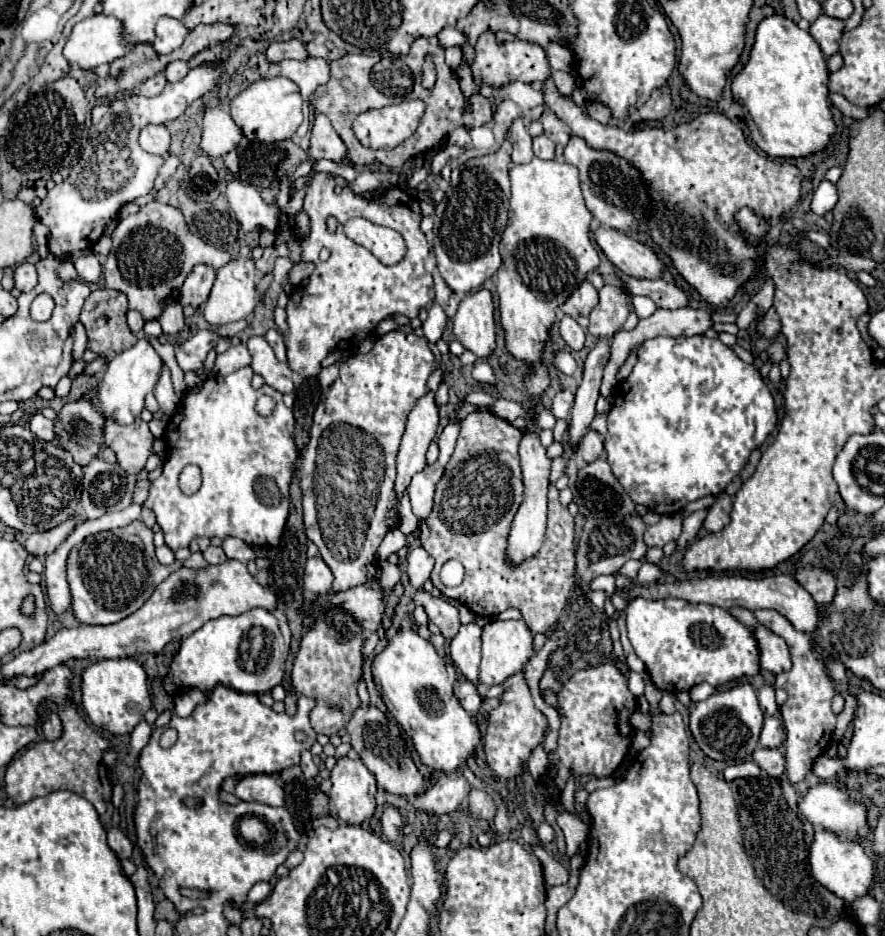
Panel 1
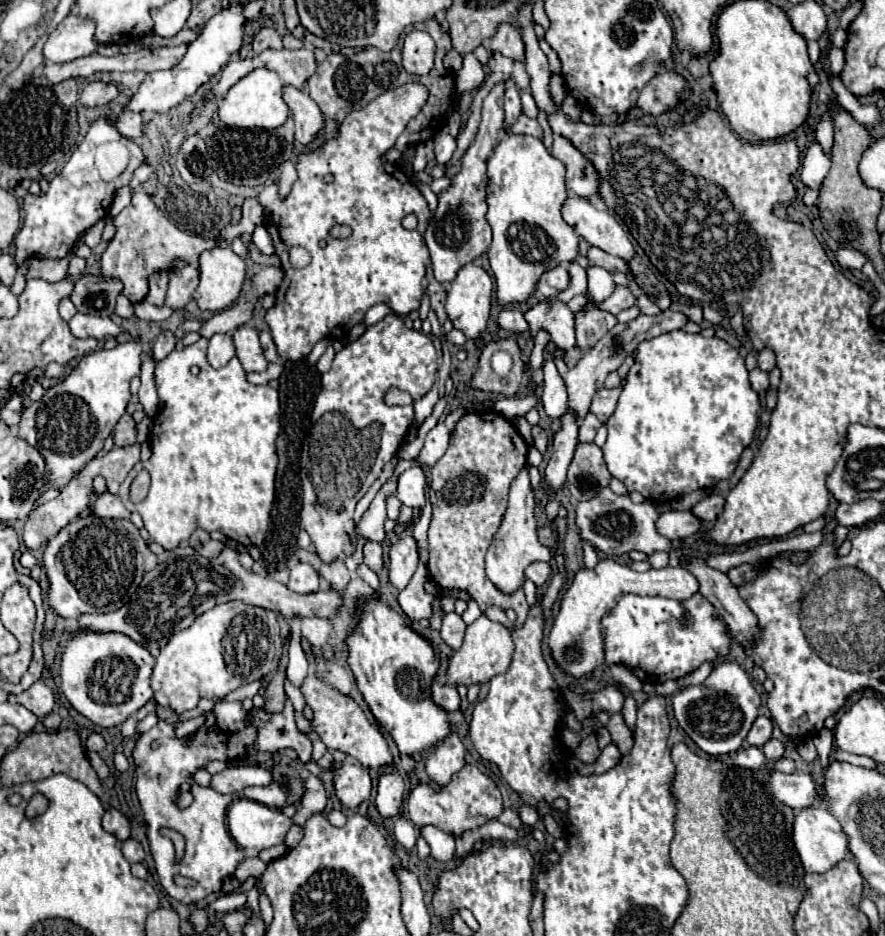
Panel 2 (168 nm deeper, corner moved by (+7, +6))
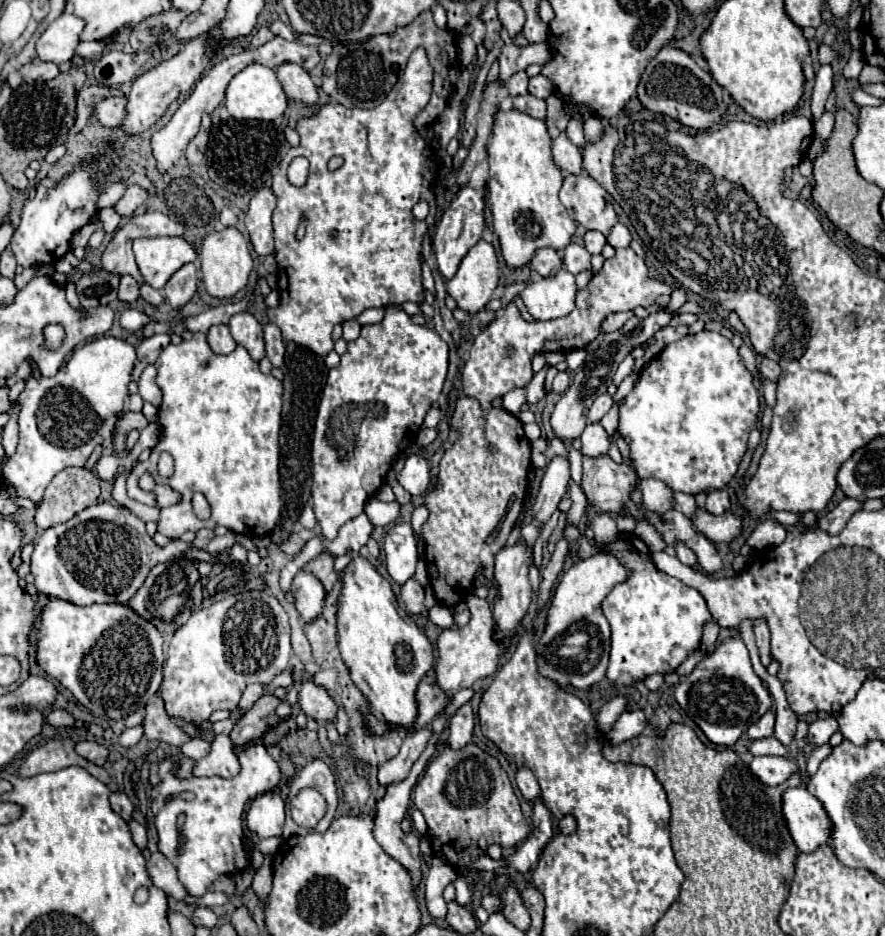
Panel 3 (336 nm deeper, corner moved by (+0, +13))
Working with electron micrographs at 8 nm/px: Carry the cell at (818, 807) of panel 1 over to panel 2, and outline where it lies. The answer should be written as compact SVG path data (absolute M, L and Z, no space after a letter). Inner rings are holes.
M773 772L771 786L775 798L779 798L785 806L793 810L805 810L807 806L813 806L817 800L821 800L819 786L809 772L797 772L797 774Z

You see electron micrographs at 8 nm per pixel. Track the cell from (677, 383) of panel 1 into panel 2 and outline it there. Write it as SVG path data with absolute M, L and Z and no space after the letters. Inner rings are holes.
M683 330L667 332L667 334L657 336L657 338L643 340L637 346L635 364L631 366L631 370L629 370L629 374L625 378L625 384L623 384L623 390L621 390L621 396L619 396L619 402L617 402L617 408L611 414L611 418L605 422L605 426L609 430L609 436L607 436L607 442L603 446L603 458L605 458L605 464L607 464L609 472L617 480L621 480L627 486L629 492L639 492L641 496L645 496L645 500L649 500L653 504L667 504L673 498L679 498L679 496L689 494L689 492L699 490L699 488L711 490L717 482L729 478L733 474L733 470L735 470L735 466L739 462L741 452L753 442L755 428L757 428L757 422L759 422L759 410L761 410L759 394L751 388L749 372L745 368L745 360L743 360L743 356L737 350L733 350L721 338L705 338L701 334L687 334Z

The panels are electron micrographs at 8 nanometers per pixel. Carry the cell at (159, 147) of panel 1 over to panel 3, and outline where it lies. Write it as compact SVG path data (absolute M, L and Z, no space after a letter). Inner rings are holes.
M126 97L102 99L102 103L96 103L94 107L94 117L104 127L118 127L124 117L124 107L126 107Z

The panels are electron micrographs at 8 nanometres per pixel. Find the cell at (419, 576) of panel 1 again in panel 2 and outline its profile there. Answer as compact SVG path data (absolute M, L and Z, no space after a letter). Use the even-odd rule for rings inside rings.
M413 536L401 538L389 552L389 582L403 590L419 566L417 542Z

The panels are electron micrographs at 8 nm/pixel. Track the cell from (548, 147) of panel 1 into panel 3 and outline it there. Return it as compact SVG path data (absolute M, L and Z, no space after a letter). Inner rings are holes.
M530 93L528 95L516 95L512 101L514 101L514 107L518 111L524 111L524 113L536 117L536 119L542 119L542 121L546 119L546 101L536 99Z

